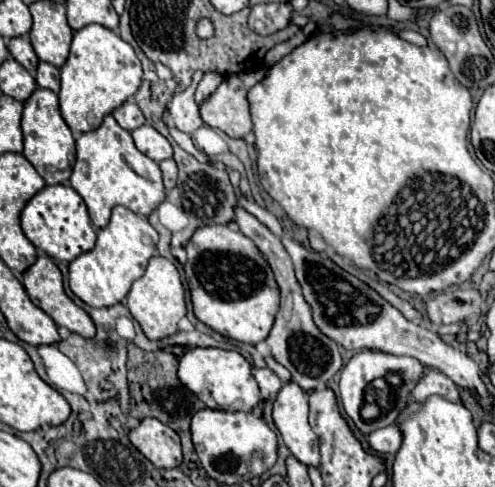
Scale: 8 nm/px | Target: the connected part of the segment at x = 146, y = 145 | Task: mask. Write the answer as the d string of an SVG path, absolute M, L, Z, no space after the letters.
M144 124L144 126L136 128L132 132L132 138L134 138L136 148L142 154L146 154L148 158L152 158L154 162L162 162L166 158L172 158L170 142L156 128L152 128L150 124Z

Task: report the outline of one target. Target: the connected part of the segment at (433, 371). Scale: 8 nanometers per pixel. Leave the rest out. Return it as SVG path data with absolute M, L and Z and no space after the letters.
M424 366L424 372L418 378L412 396L416 400L426 400L432 394L448 396L448 400L460 400L458 390L456 390L456 384L452 384L452 380L448 380L446 374L442 374L438 368Z

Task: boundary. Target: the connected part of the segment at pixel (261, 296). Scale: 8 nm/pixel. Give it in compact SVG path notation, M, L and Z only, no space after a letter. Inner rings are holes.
M210 224L194 232L186 244L186 252L188 262L184 272L192 306L196 306L196 318L218 334L238 342L256 344L266 340L278 312L280 292L270 264L256 248L256 244L240 230Z

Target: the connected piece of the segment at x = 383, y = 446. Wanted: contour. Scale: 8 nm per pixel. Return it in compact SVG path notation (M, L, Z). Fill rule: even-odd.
M390 424L388 428L380 428L368 436L368 446L376 454L396 454L400 448L400 428Z

